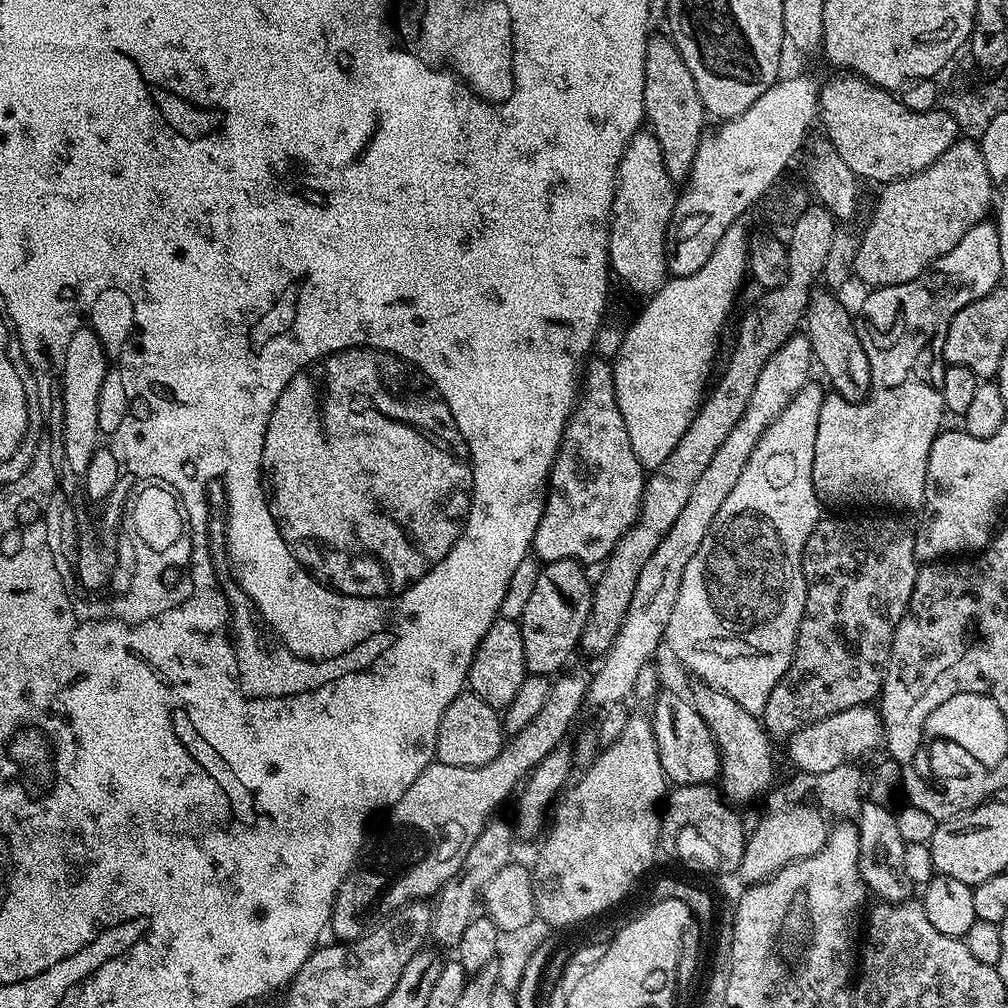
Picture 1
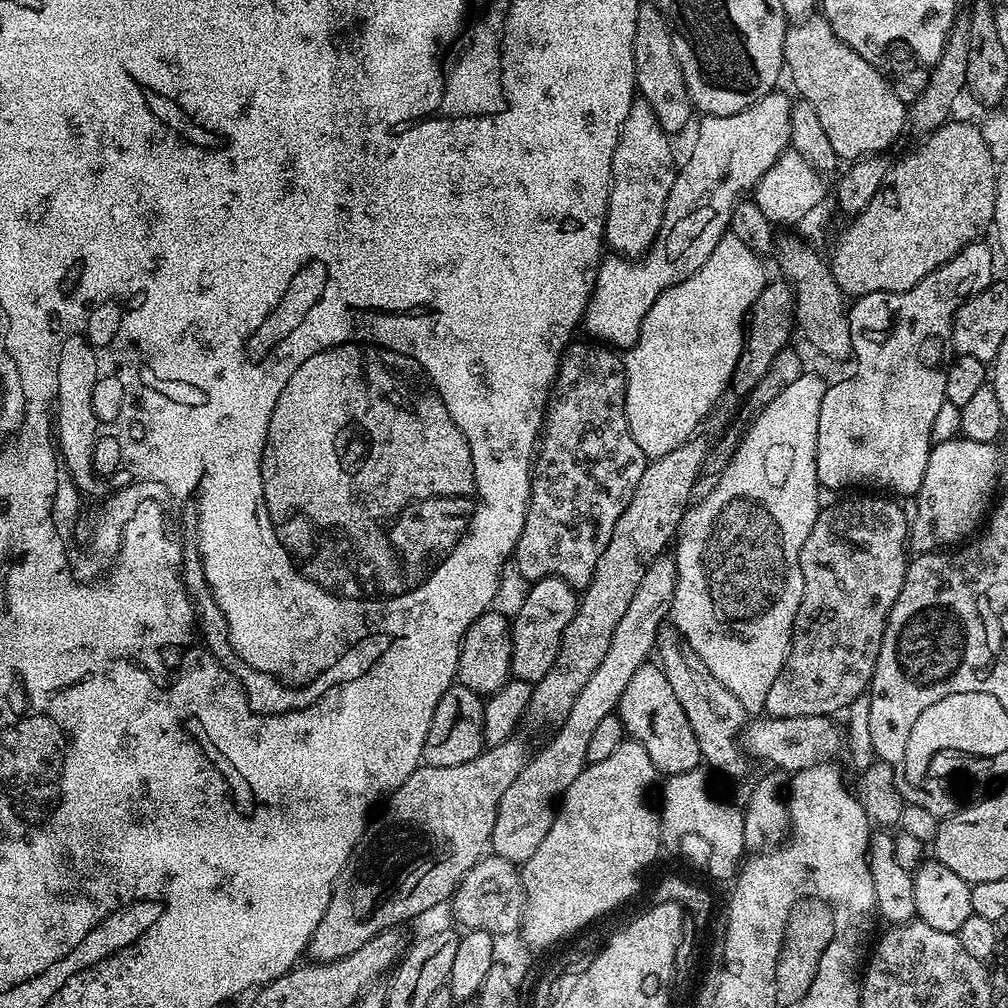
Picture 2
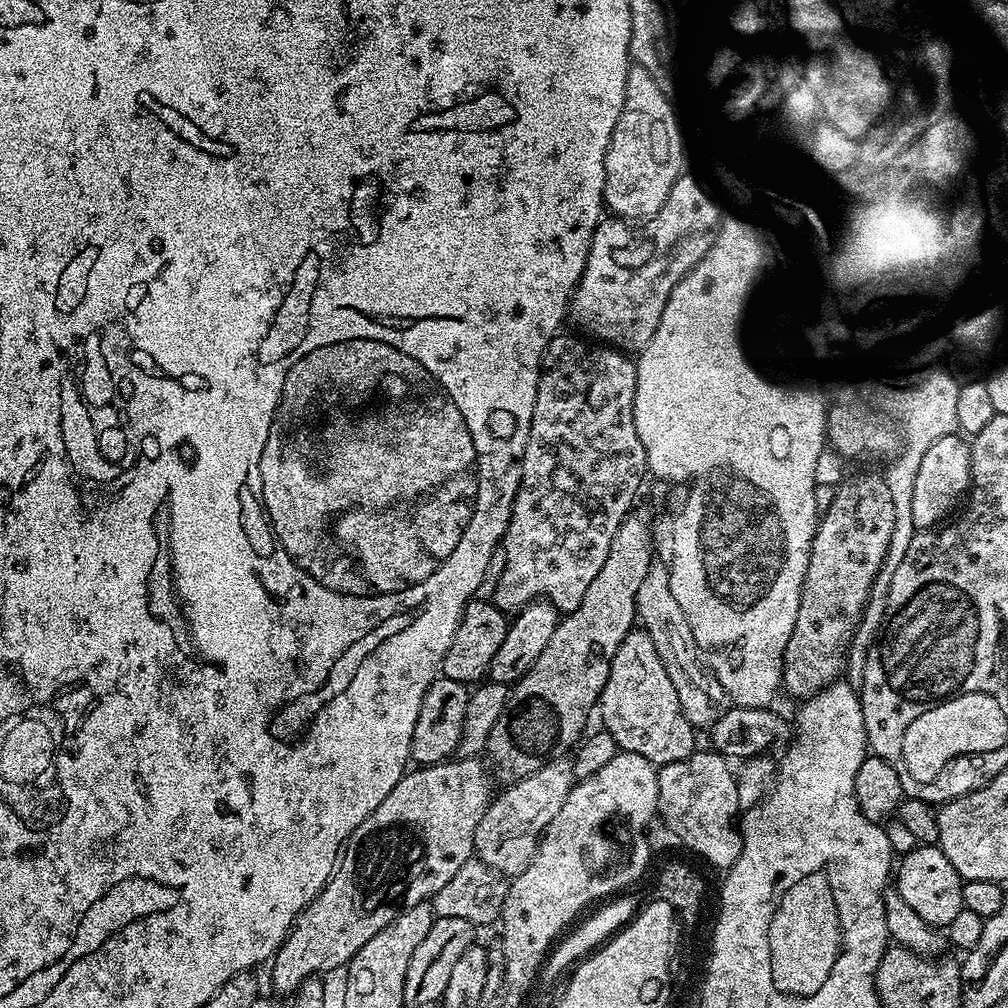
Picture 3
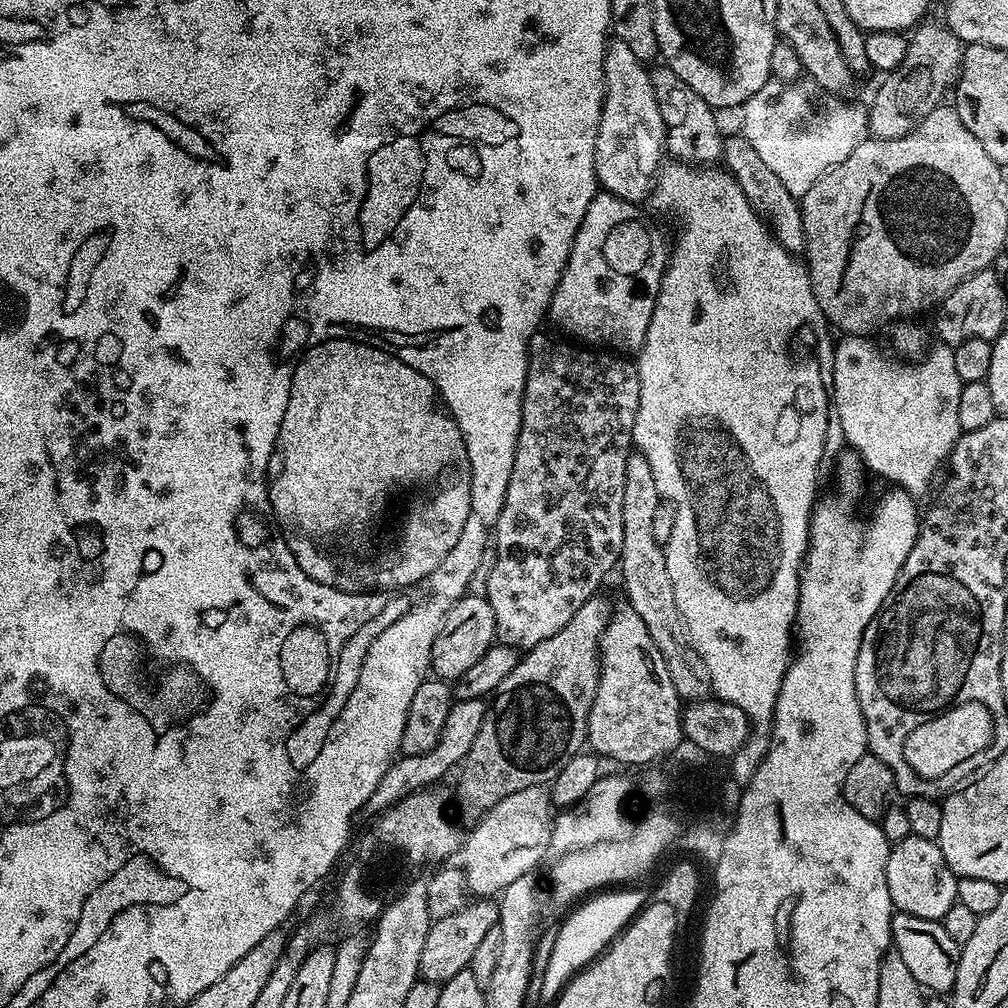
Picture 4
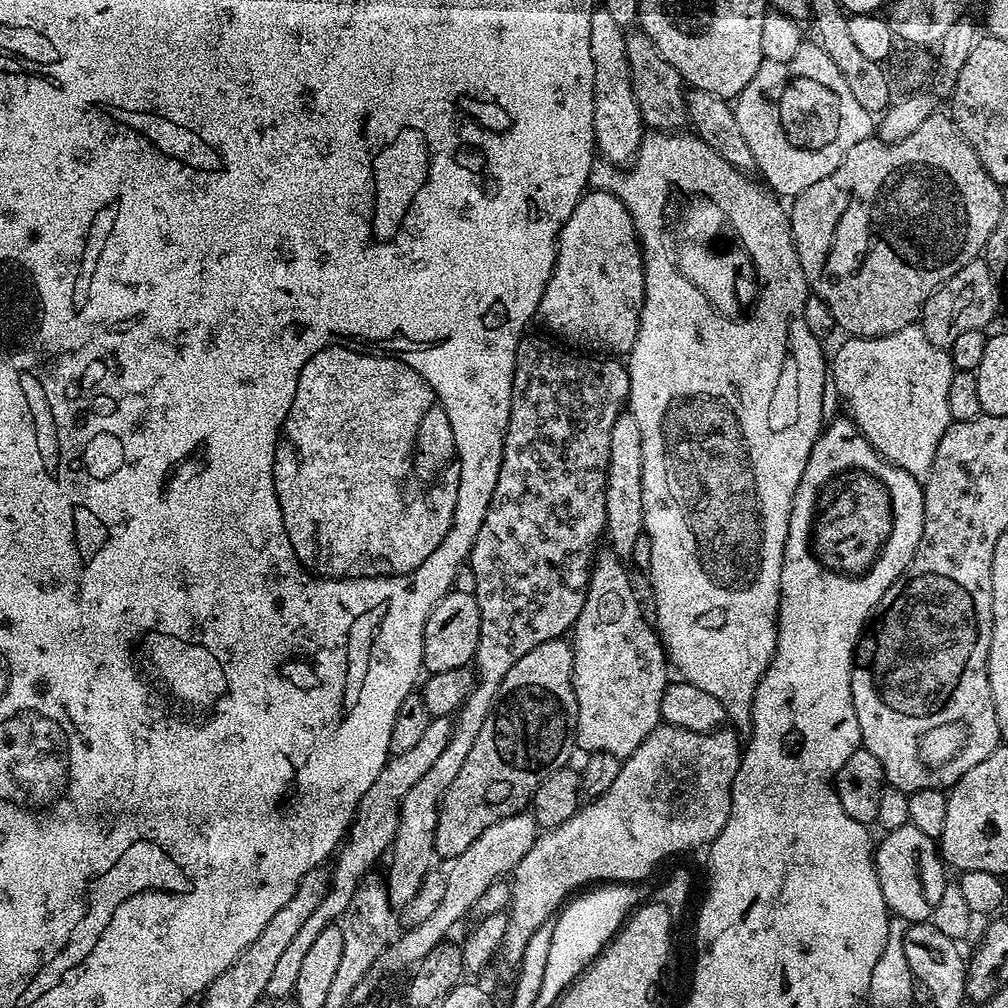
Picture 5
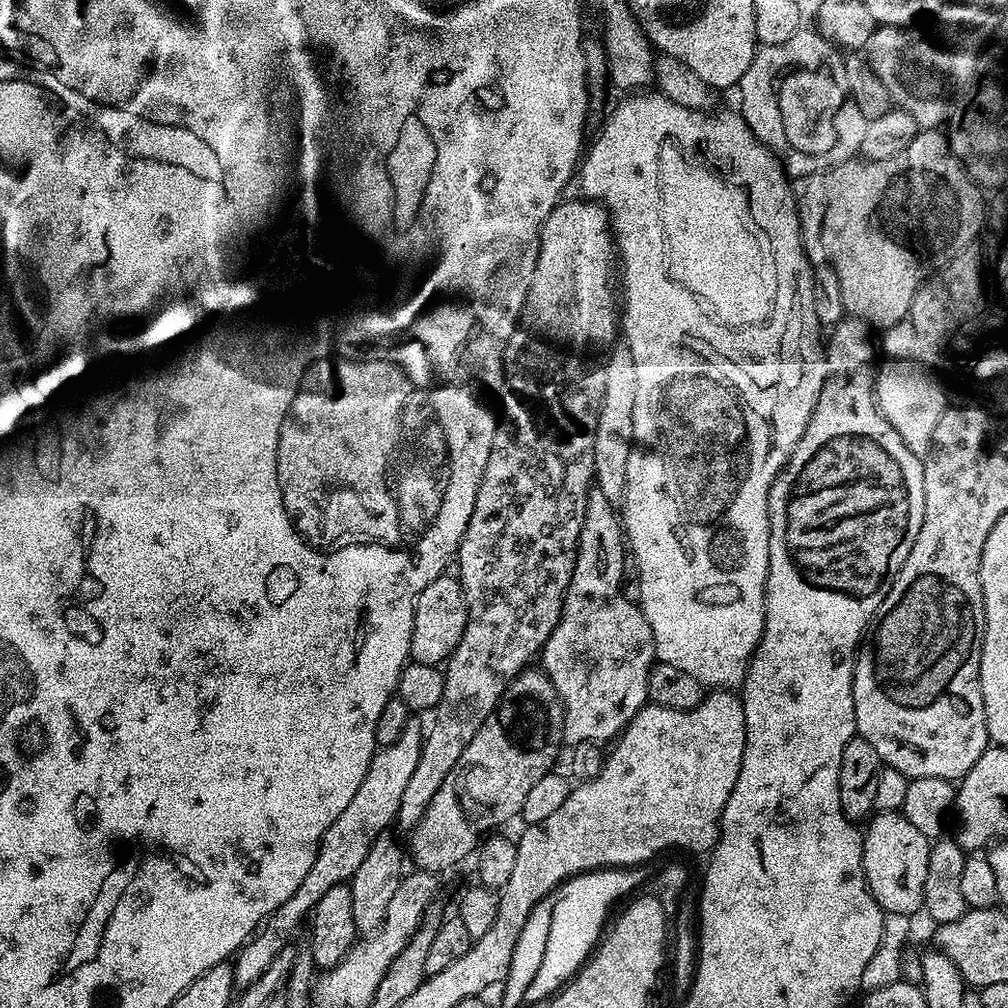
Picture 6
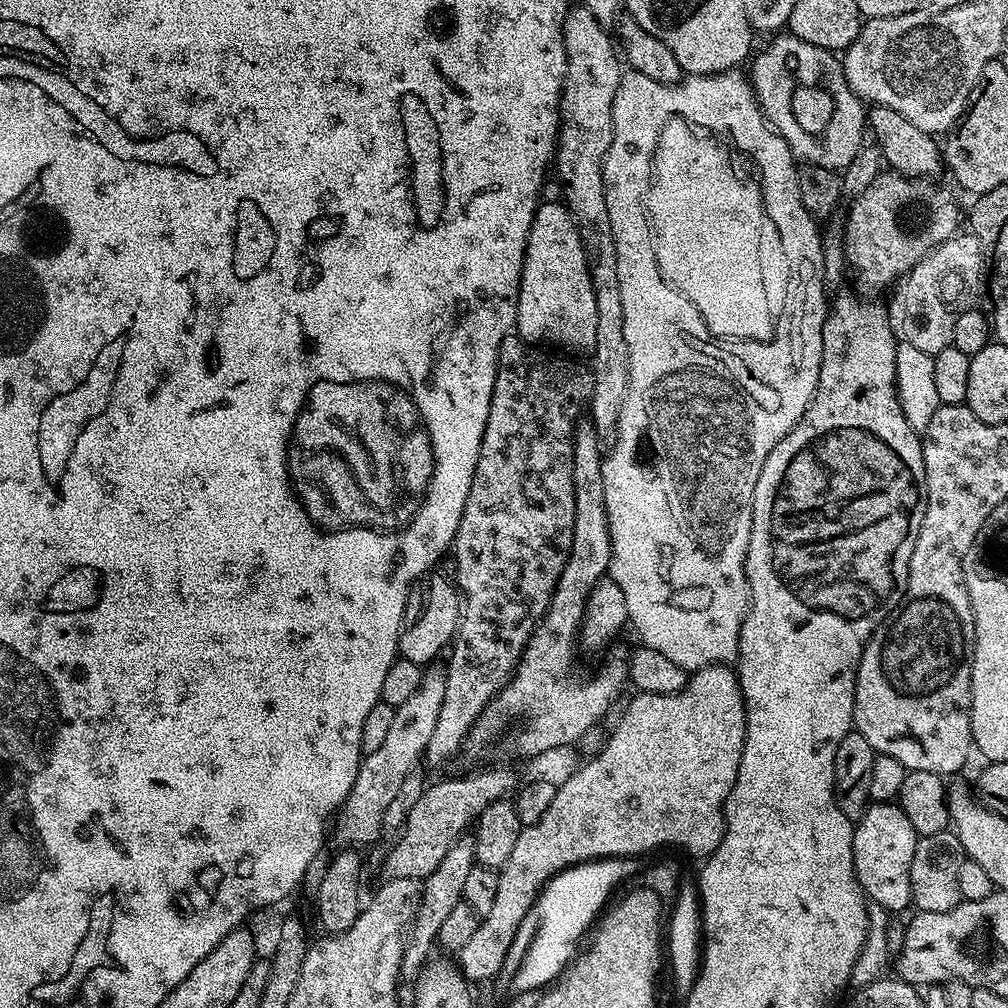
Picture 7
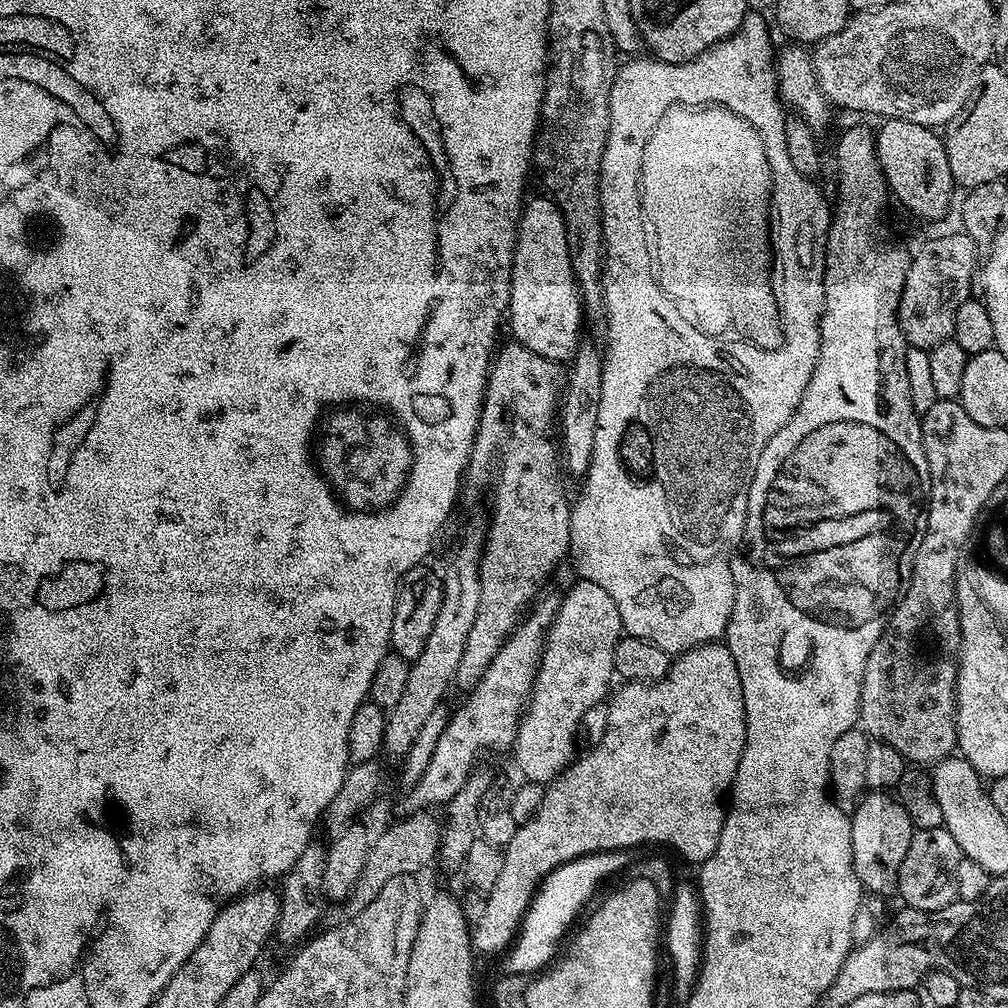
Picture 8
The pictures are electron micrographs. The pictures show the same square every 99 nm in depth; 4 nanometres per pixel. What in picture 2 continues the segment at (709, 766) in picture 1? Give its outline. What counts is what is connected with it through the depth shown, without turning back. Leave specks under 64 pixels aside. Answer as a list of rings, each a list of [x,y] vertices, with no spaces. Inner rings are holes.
[[[645,662],[641,668],[634,670],[634,678],[630,678],[626,690],[622,690],[618,715],[625,733],[640,743],[646,754],[650,754],[657,773],[670,777],[701,767],[698,738],[694,738],[686,710],[682,710],[682,702],[674,698],[674,690],[670,690],[670,682],[666,682],[666,674],[659,663]]]

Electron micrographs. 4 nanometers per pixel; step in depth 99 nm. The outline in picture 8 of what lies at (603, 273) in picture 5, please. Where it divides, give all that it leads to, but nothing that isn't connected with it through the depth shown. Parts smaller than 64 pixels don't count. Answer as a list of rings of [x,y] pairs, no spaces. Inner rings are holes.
[[[539,194],[525,203],[520,224],[516,227],[516,249],[512,252],[512,285],[510,286],[510,302],[506,313],[506,324],[512,327],[511,339],[515,343],[526,346],[526,350],[534,350],[534,354],[542,354],[542,358],[557,362],[571,361],[576,353],[582,333],[578,328],[583,319],[580,289],[576,286],[576,275],[572,269],[572,259],[568,249],[568,227],[564,225],[564,215],[555,199]]]

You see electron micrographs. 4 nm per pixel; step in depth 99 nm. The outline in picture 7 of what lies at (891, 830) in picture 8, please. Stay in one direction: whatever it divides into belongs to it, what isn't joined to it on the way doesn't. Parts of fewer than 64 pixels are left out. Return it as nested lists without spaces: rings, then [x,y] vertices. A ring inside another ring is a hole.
[[[896,802],[869,803],[862,818],[855,821],[852,853],[860,890],[871,903],[882,906],[890,914],[896,914],[912,904],[910,862],[914,862],[917,839],[914,826],[910,826],[910,818],[902,814],[900,805]]]

